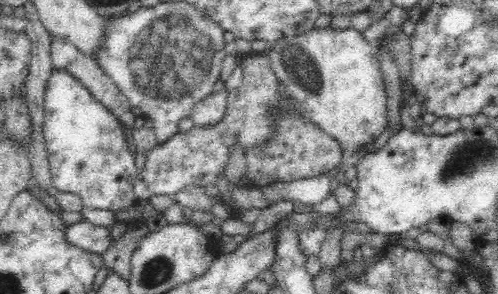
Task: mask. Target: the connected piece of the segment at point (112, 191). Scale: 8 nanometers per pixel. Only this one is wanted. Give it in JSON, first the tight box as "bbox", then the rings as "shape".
{"bbox":[43,71,140,214],"shape":[[[52,71],[46,83],[44,111],[43,136],[50,160],[53,187],[82,198],[85,208],[107,209],[115,214],[118,211],[128,211],[138,201],[134,196],[134,182],[140,178],[140,170],[134,162],[135,154],[124,138],[121,121],[106,106],[94,99],[74,76],[65,71]]]}

